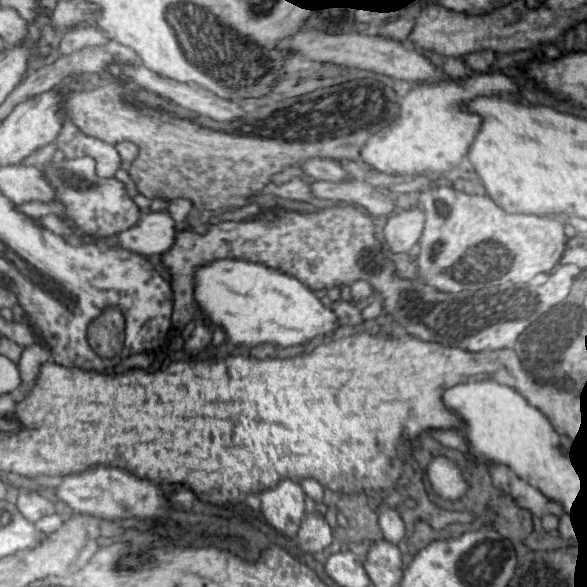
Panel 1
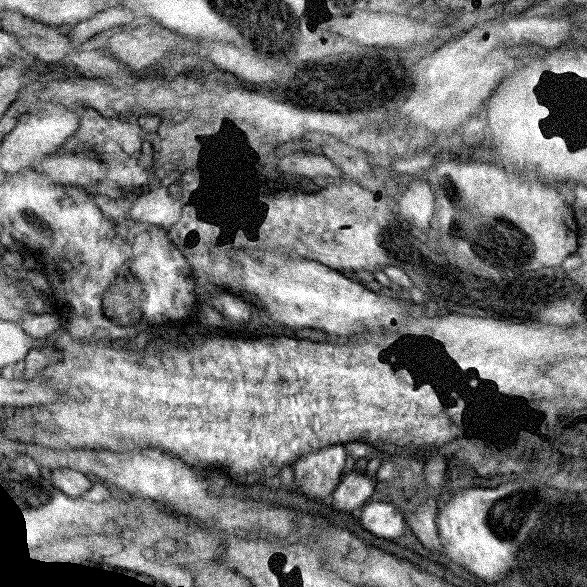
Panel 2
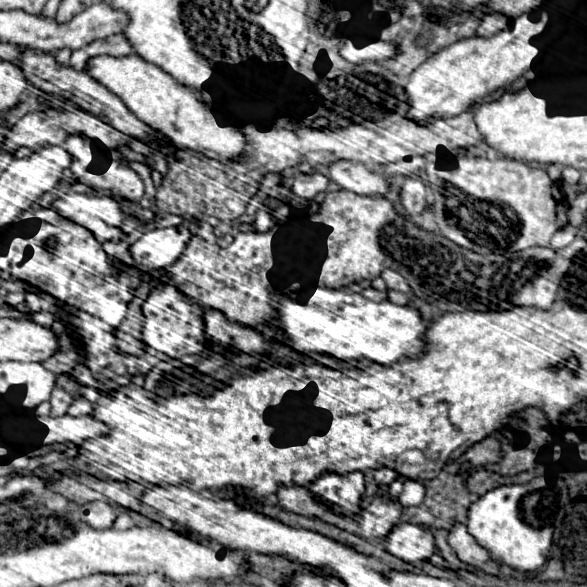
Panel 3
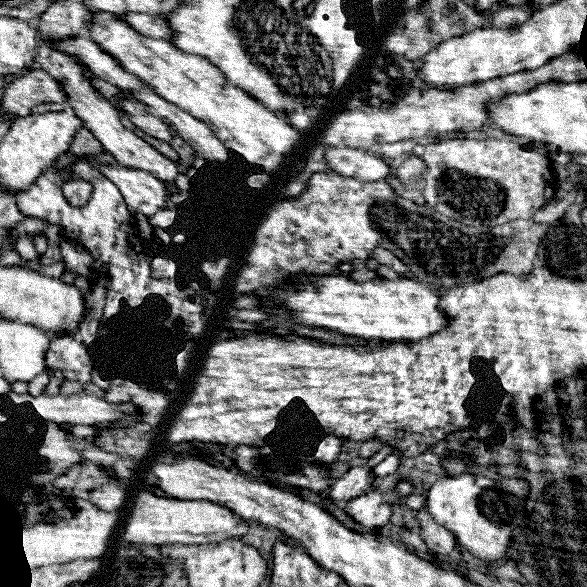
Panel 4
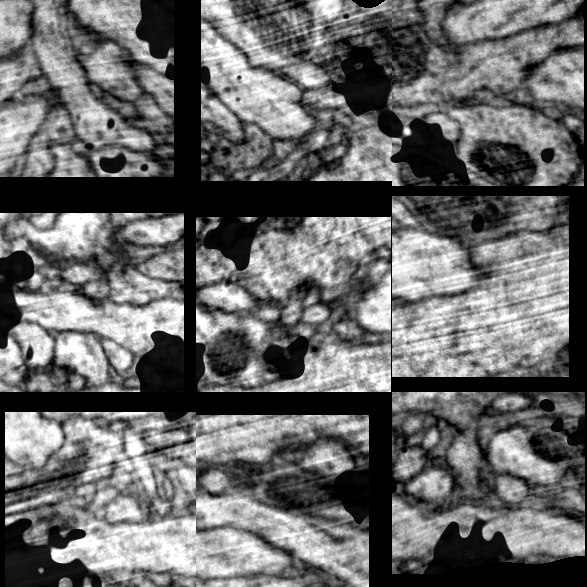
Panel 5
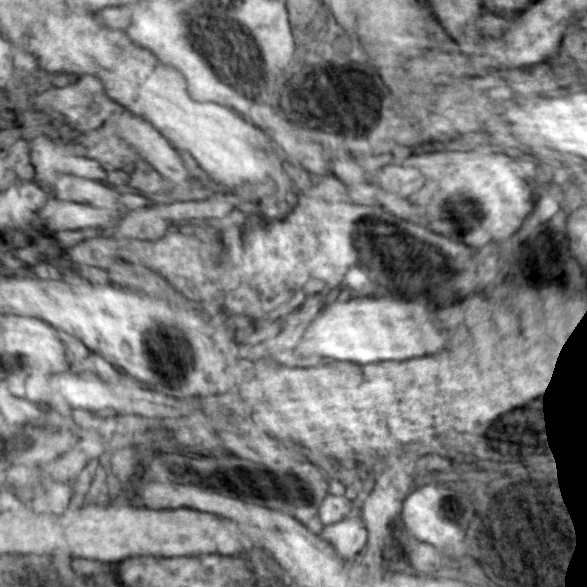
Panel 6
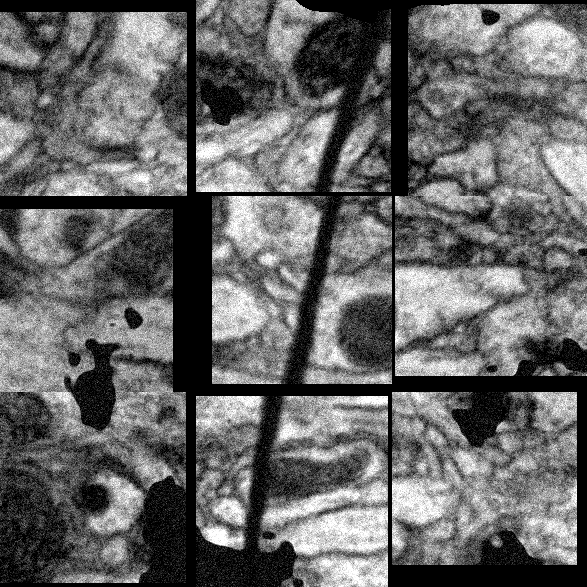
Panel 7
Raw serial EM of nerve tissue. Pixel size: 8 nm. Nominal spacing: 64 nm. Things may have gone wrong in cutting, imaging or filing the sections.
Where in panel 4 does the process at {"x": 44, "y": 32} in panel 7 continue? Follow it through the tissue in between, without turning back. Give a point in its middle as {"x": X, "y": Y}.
{"x": 509, "y": 16}

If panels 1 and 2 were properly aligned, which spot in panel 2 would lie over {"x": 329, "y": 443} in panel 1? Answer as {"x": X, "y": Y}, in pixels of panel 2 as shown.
{"x": 382, "y": 408}

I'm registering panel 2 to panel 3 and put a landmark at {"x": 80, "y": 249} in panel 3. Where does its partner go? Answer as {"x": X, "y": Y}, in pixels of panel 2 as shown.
{"x": 80, "y": 211}

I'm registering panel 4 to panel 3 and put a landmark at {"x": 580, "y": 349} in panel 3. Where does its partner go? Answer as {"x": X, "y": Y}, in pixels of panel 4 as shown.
{"x": 564, "y": 328}

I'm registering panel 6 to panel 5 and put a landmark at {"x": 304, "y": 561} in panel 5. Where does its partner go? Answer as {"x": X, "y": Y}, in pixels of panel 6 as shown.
{"x": 252, "y": 544}

